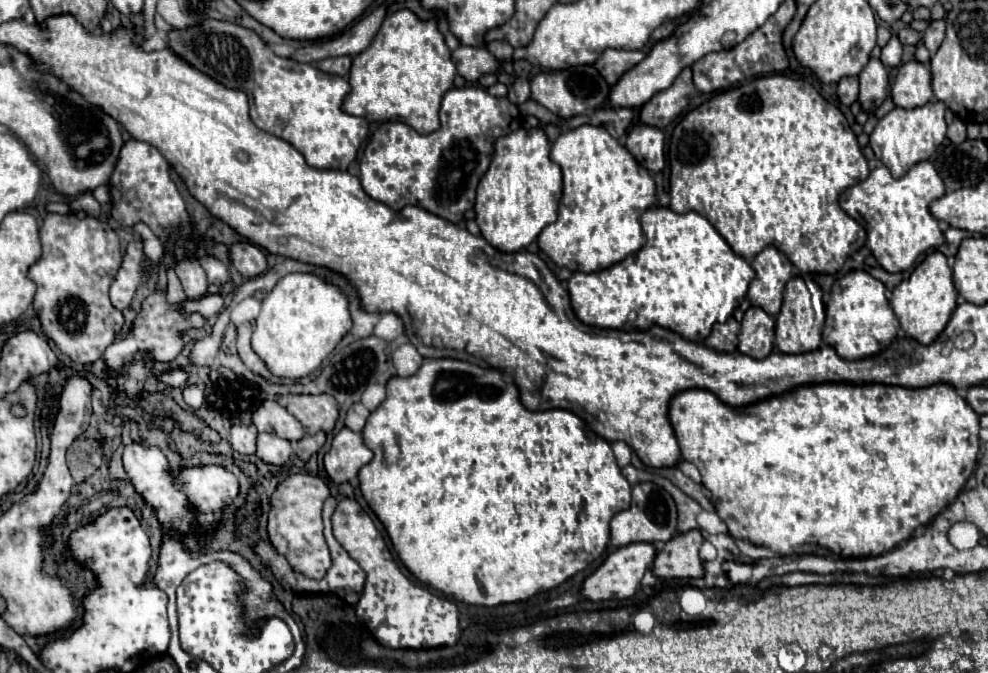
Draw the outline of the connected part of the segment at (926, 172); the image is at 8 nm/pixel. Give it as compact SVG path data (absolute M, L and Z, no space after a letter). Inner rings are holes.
M931 162L915 164L903 178L895 180L885 166L871 170L869 178L847 188L839 204L847 212L857 212L867 230L867 242L871 246L873 256L887 272L903 272L909 270L917 256L933 246L943 244L943 232L937 224L937 218L929 212L929 204L945 194L945 184L939 178L937 170Z

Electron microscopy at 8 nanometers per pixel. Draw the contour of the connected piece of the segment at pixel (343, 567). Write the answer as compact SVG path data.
M327 498L323 506L323 522L325 522L325 540L329 544L333 566L329 568L327 576L321 580L325 592L337 592L339 598L347 600L347 604L357 604L363 594L363 582L365 574L361 566L349 558L349 554L343 550L343 546L333 538L331 534L331 514L337 506L335 498Z

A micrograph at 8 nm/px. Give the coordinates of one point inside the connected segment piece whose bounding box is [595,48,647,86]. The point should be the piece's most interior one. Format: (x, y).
(613, 64)

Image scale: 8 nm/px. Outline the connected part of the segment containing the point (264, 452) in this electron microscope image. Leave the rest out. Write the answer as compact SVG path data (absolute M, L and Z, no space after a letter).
M257 434L257 450L255 450L255 454L263 462L283 466L289 460L289 456L293 454L293 448L291 448L291 442L279 438L277 434Z

